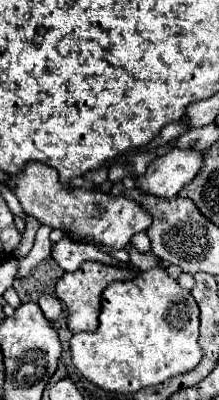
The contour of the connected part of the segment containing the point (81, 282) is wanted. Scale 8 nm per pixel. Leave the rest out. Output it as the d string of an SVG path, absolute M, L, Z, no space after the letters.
M85 261L75 273L65 273L59 283L57 283L57 297L63 301L65 309L67 309L67 323L69 329L73 333L81 333L81 331L95 331L97 323L99 323L99 313L101 313L101 299L103 299L103 291L107 289L107 285L111 281L125 281L131 279L137 267L133 265L105 265L105 263L97 263L97 261Z

